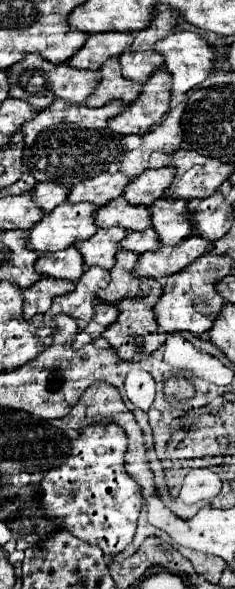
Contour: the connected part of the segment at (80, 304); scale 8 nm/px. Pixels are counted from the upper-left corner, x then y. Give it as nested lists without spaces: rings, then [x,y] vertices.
[[[90,267],[76,281],[74,291],[70,291],[68,295],[60,295],[54,301],[58,305],[62,305],[62,313],[66,313],[74,319],[88,321],[94,313],[92,309],[94,309],[94,301],[96,301],[96,289],[106,287],[108,281],[110,281],[110,273],[106,269]]]

